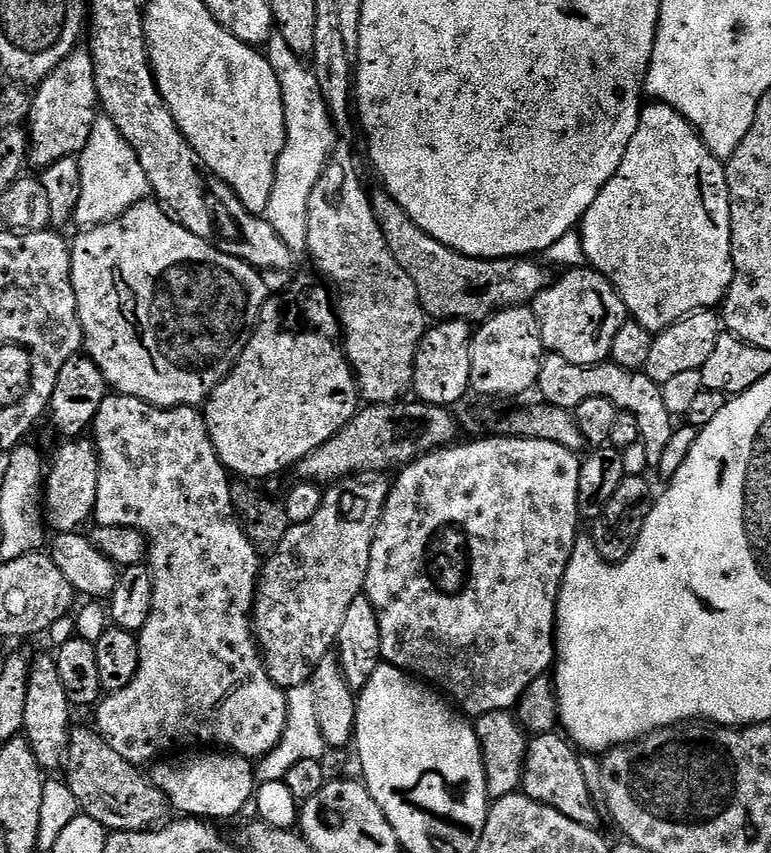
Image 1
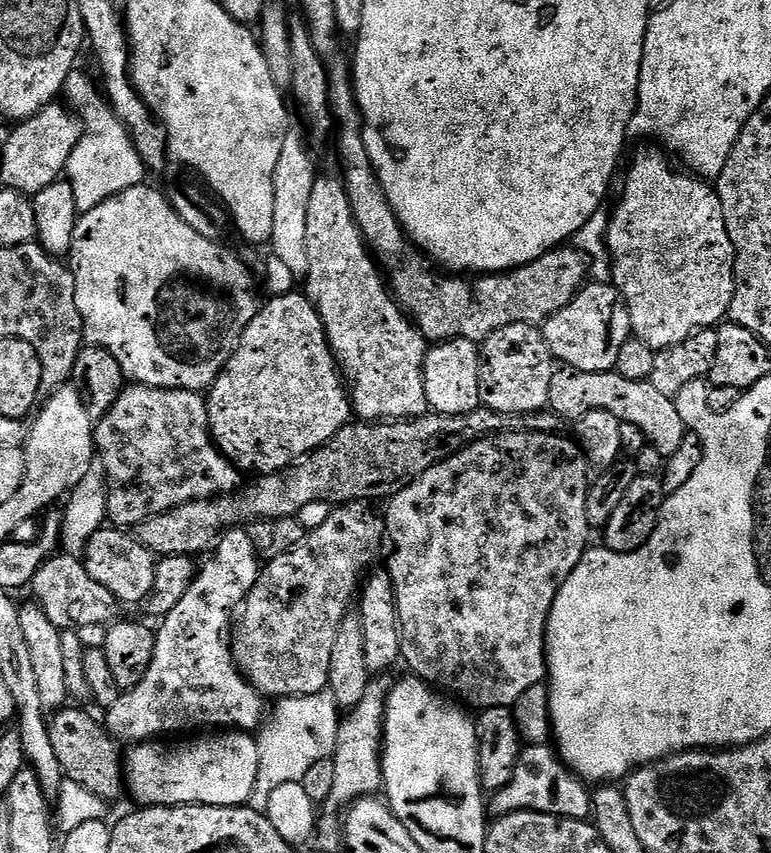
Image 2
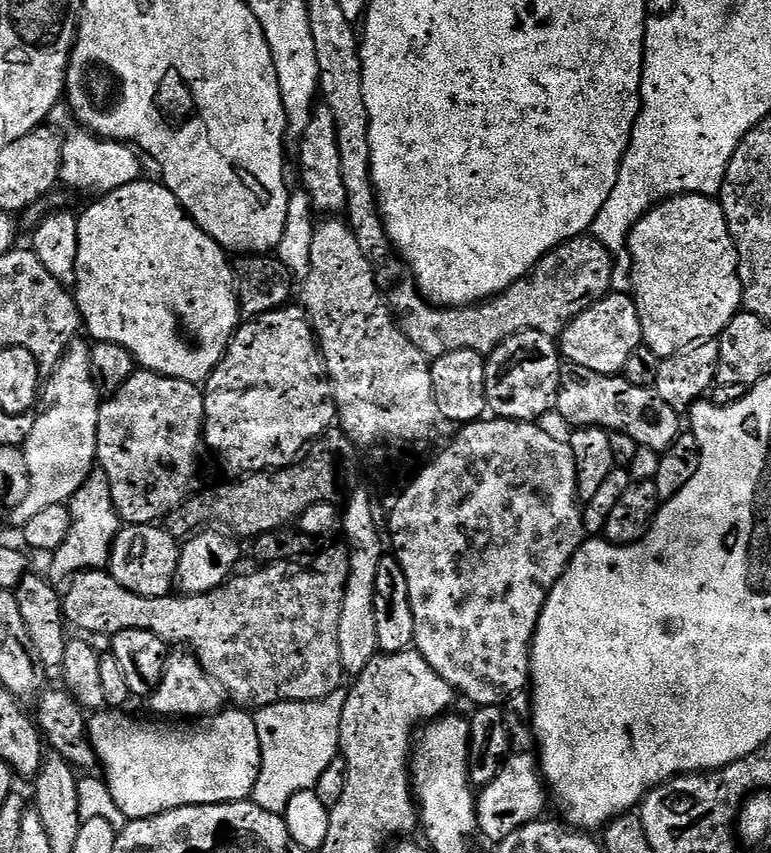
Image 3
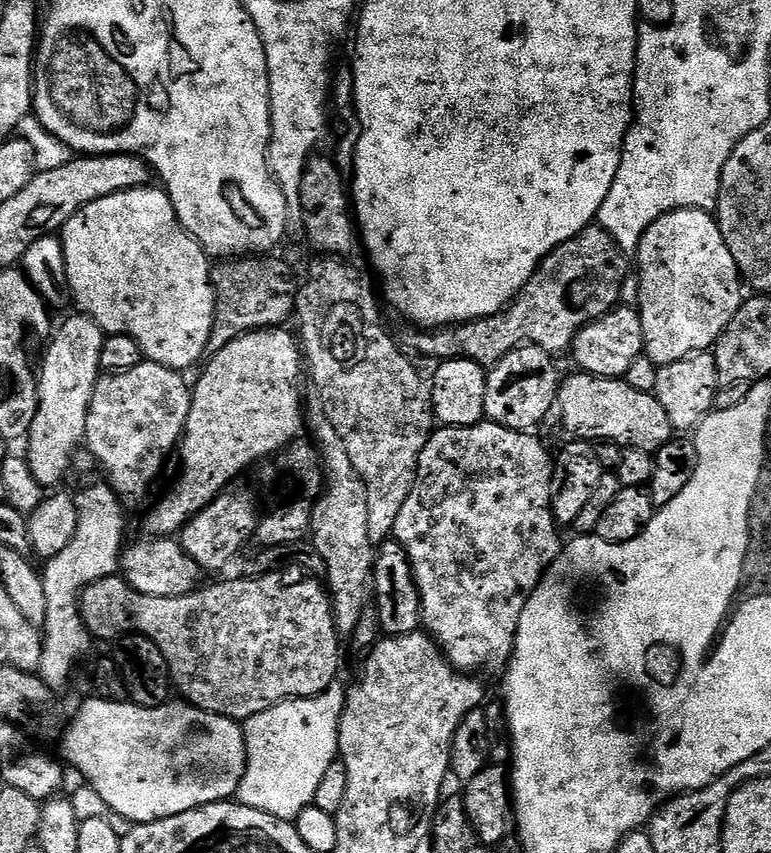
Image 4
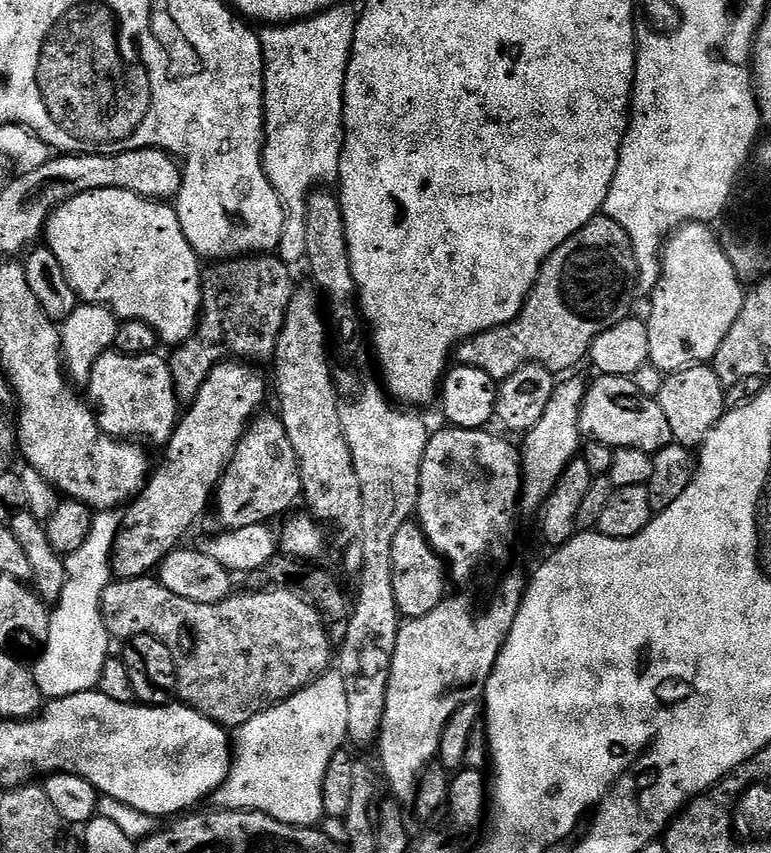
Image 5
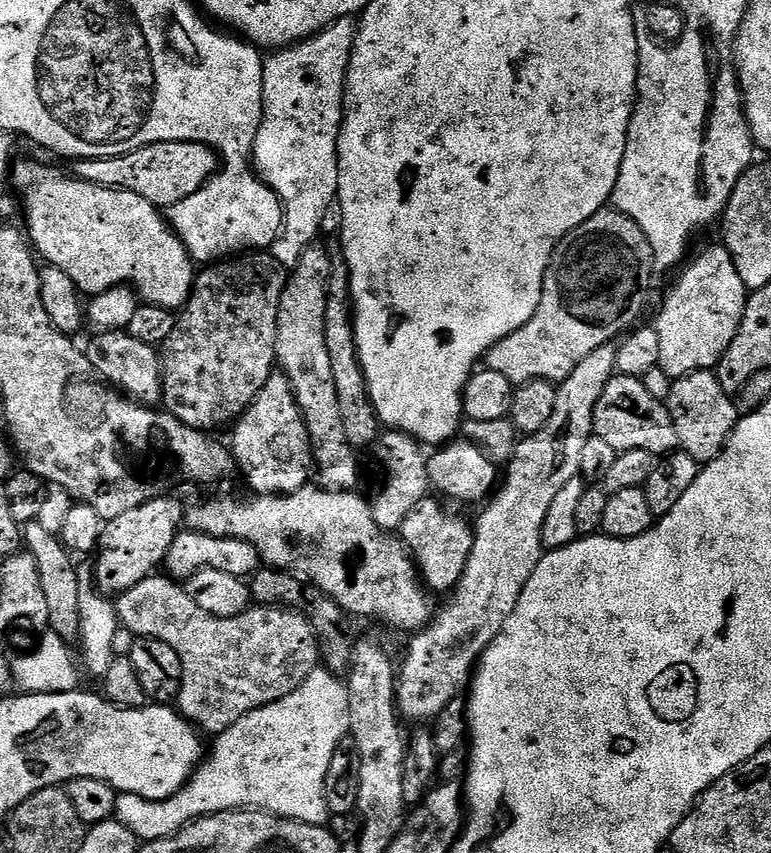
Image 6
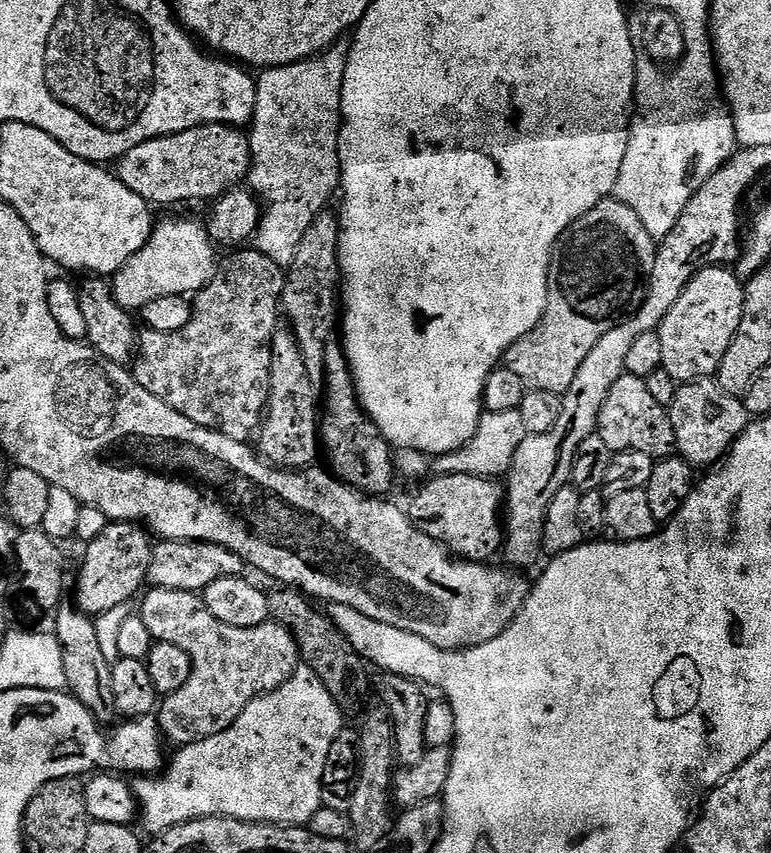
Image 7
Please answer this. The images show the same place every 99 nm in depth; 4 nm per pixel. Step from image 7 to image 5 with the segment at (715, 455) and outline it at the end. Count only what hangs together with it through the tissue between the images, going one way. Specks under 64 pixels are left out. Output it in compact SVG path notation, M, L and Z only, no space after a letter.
M696 364L681 372L667 373L662 394L658 399L662 414L666 414L666 422L670 422L673 441L691 450L699 449L703 445L704 439L718 426L726 411L724 383L707 364Z

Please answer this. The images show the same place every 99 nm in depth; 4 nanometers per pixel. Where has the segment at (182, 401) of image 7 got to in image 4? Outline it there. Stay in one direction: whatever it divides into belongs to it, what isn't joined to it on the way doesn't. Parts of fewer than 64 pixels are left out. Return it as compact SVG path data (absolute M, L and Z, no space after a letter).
M252 254L247 258L228 258L212 270L212 285L216 291L216 321L212 327L212 337L208 343L208 352L222 350L234 338L247 332L259 332L261 328L279 328L293 319L296 310L298 279L292 268L284 260L275 260L272 254Z

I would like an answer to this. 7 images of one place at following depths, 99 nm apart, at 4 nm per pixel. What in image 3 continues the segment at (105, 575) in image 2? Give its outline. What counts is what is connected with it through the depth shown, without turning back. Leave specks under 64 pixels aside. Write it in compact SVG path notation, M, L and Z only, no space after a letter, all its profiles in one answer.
M130 524L121 527L112 544L107 571L126 590L143 596L166 596L176 582L181 545L170 535L167 527L156 524Z

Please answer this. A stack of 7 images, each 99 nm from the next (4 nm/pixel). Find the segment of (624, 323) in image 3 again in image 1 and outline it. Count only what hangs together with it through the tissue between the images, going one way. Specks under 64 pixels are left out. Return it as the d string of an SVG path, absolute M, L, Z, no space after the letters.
M591 266L570 268L561 276L561 280L553 279L543 288L530 305L538 318L545 349L574 366L603 364L611 357L618 330L629 319L628 307L612 283Z

